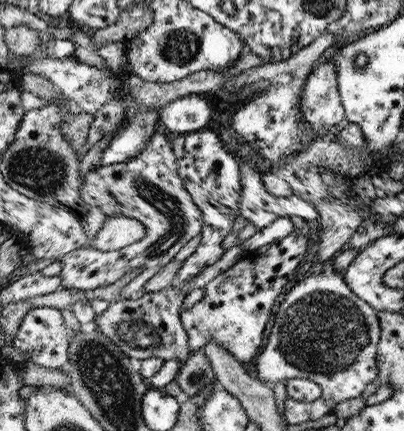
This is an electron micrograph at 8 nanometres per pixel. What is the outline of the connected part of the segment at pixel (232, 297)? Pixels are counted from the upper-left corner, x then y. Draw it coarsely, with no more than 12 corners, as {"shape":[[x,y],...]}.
{"shape":[[293,228],[244,251],[180,312],[190,354],[250,362],[310,249]]}

